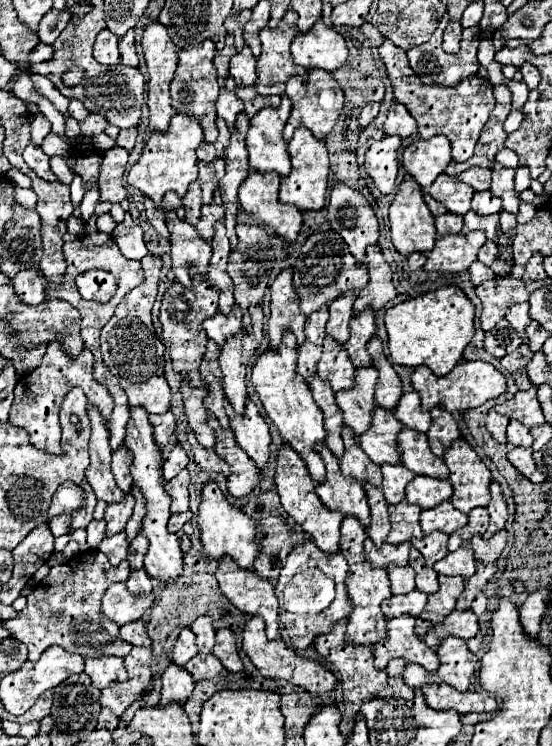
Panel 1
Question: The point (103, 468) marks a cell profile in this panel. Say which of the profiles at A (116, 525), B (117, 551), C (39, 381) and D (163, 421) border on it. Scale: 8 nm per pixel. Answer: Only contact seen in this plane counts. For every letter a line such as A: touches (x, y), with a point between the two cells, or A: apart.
A: touches (117, 501)
B: apart
C: touches (99, 413)
D: apart

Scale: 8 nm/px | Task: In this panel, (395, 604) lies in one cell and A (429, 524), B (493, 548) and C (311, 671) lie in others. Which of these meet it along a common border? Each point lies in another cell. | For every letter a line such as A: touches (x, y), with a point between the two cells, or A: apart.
A: apart
B: apart
C: apart

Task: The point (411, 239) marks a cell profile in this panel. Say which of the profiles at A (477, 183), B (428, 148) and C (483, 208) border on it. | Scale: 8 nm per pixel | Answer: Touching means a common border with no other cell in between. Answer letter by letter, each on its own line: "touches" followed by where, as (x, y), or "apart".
A: apart
B: touches (416, 181)
C: apart

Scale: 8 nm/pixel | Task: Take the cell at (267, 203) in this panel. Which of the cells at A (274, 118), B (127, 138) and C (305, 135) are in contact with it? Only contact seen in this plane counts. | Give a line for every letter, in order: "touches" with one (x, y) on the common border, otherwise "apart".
A: touches (267, 173)
B: apart
C: touches (286, 203)

